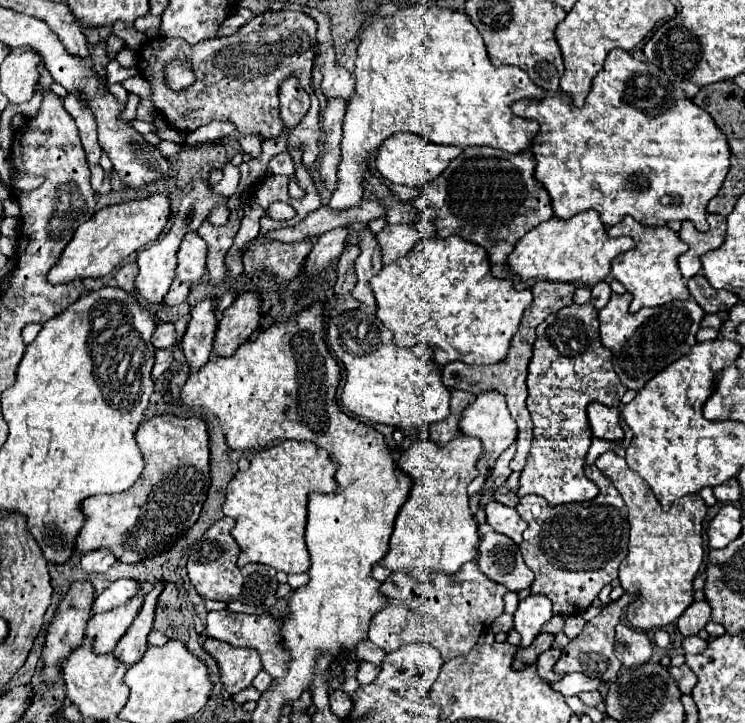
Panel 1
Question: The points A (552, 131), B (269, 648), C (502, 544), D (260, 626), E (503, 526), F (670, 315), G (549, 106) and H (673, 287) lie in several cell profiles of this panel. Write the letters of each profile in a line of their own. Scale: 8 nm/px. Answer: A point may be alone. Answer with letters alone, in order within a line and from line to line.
A G
B D
C
E
F
H

